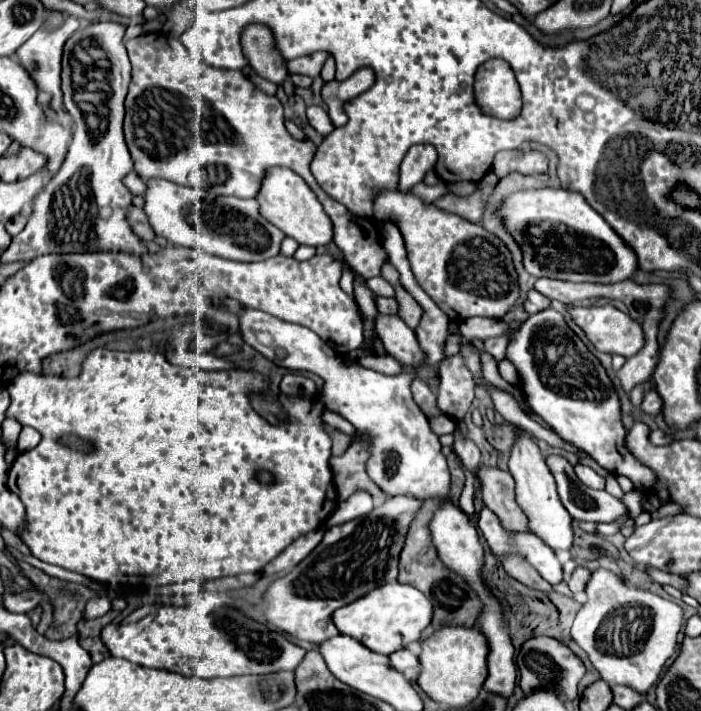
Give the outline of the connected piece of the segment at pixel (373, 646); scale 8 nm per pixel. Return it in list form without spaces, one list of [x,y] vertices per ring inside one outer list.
[[[386,583],[364,595],[362,599],[346,605],[344,609],[338,609],[334,613],[334,623],[340,633],[350,635],[370,651],[392,655],[394,651],[404,649],[408,643],[418,641],[422,637],[422,631],[432,623],[432,617],[432,601],[428,601],[424,593],[416,591],[416,587],[404,583]]]

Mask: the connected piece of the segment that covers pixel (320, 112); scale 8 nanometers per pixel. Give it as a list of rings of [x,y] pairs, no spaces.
[[[316,105],[308,107],[308,121],[310,121],[310,125],[312,125],[320,135],[328,135],[328,133],[334,129],[328,113],[326,113],[322,107],[316,107]]]

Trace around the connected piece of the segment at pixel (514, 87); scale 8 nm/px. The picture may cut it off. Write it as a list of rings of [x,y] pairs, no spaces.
[[[488,59],[474,77],[474,97],[482,113],[498,119],[516,119],[522,109],[522,95],[512,67],[504,59]]]

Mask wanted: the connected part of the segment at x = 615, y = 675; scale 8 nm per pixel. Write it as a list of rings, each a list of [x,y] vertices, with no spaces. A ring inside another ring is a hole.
[[[596,569],[586,587],[588,601],[576,615],[572,639],[588,653],[590,663],[602,679],[614,685],[628,685],[646,693],[660,677],[666,661],[676,653],[678,633],[684,627],[684,611],[676,603],[638,589],[622,575]]]

